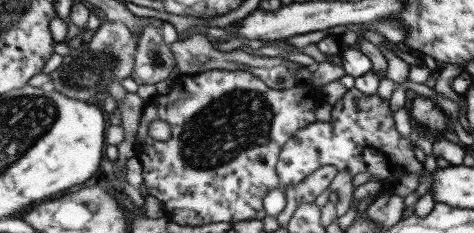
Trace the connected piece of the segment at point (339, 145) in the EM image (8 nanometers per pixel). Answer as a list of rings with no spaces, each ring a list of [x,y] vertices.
[[[357,89],[348,90],[341,100],[332,107],[331,122],[320,122],[310,124],[295,132],[281,148],[279,152],[279,161],[276,163],[276,173],[280,178],[280,182],[284,185],[298,185],[306,180],[309,175],[312,175],[319,166],[331,164],[337,168],[340,173],[347,170],[352,174],[352,178],[359,173],[370,172],[375,180],[379,183],[391,183],[397,181],[401,176],[413,172],[418,174],[419,178],[423,174],[428,174],[425,171],[423,163],[419,163],[413,152],[414,145],[411,139],[404,138],[397,131],[394,123],[394,112],[390,109],[389,101],[381,101],[381,97],[377,94],[365,95]]]

